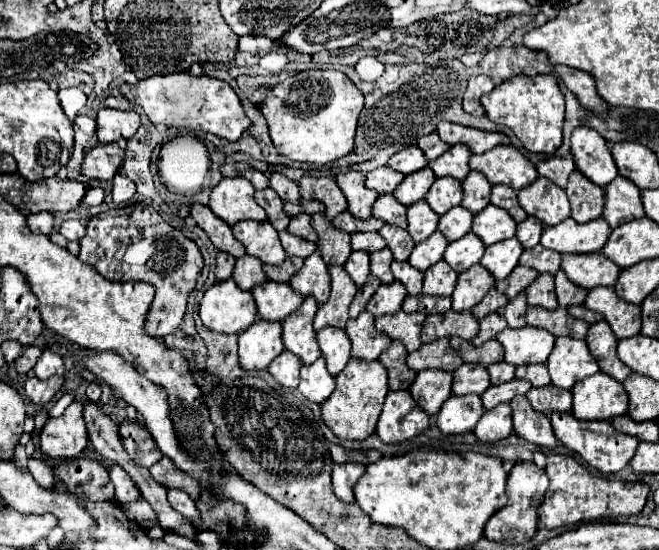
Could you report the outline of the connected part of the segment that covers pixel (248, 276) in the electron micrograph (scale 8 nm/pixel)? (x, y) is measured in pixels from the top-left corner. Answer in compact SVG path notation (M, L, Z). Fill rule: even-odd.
M242 255L236 259L236 267L232 273L236 285L244 291L250 291L254 285L266 281L266 273L262 271L262 261L252 255Z

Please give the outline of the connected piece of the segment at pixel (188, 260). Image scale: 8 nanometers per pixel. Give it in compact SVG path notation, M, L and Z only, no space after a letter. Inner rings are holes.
M136 203L92 217L80 241L78 259L94 267L110 281L146 281L156 287L154 301L146 315L146 333L162 339L174 333L186 313L186 299L196 287L204 259L196 243L170 227L150 205Z

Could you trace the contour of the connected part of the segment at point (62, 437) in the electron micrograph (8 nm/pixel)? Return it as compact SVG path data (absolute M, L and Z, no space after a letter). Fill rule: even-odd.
M78 401L68 405L64 415L50 417L40 431L40 449L50 459L78 457L88 445L88 431Z

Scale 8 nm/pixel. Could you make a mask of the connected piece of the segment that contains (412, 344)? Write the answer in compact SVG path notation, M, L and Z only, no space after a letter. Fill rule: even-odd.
M398 311L396 315L380 315L376 317L378 331L390 335L392 339L404 343L408 351L414 351L422 345L420 341L420 327L424 321L424 313L406 313Z

